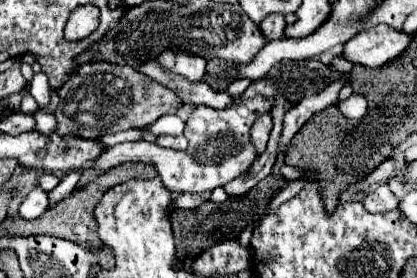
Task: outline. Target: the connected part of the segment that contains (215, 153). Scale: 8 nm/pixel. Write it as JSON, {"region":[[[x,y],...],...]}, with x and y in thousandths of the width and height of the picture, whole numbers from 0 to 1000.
{"region":[[[631,345],[564,353],[559,374],[535,396],[516,396],[501,381],[468,381],[439,471],[441,489],[453,504],[448,547],[386,532],[348,504],[295,511],[257,532],[223,583],[223,612],[261,612],[290,583],[343,583],[372,597],[391,669],[405,691],[439,698],[439,691],[516,683],[525,669],[540,669],[549,647],[564,647],[568,633],[588,633],[602,612],[616,568],[616,540],[597,504],[597,468],[616,432],[616,417],[645,410],[650,388],[655,388],[655,353],[631,353]]]}

